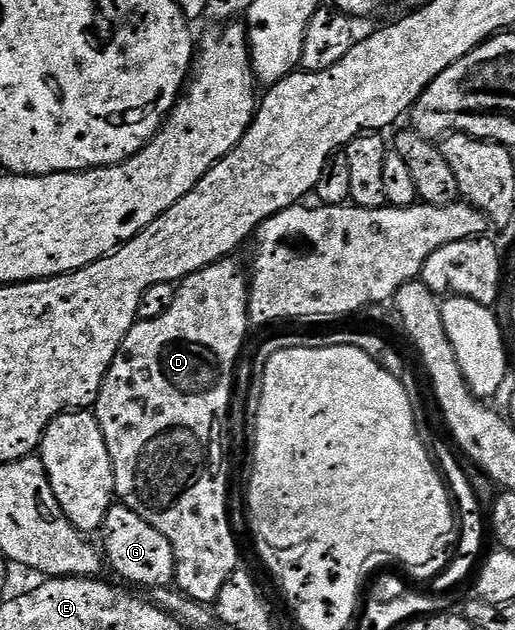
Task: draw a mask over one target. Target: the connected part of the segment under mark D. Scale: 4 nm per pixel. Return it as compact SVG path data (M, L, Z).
M237 257L220 259L195 273L191 273L176 284L177 296L171 301L171 309L163 313L163 317L154 319L142 319L133 324L125 340L122 341L117 356L105 375L101 386L101 392L95 404L95 414L99 425L103 429L103 441L107 445L107 453L111 457L111 465L115 473L115 495L124 506L129 507L147 525L159 529L167 541L171 541L171 549L175 553L175 580L176 590L180 591L187 599L194 599L196 603L212 604L219 595L219 589L223 587L227 577L231 577L233 571L238 570L237 563L237 539L229 528L229 475L225 472L225 422L231 419L231 404L233 401L233 381L235 372L239 366L237 358L241 355L241 346L245 343L245 334L251 330L249 322L249 275L241 268Z

